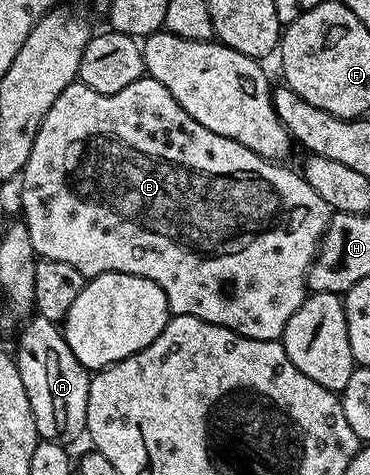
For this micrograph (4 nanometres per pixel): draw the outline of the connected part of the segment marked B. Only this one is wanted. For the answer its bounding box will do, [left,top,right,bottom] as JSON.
[19,76,331,341]

